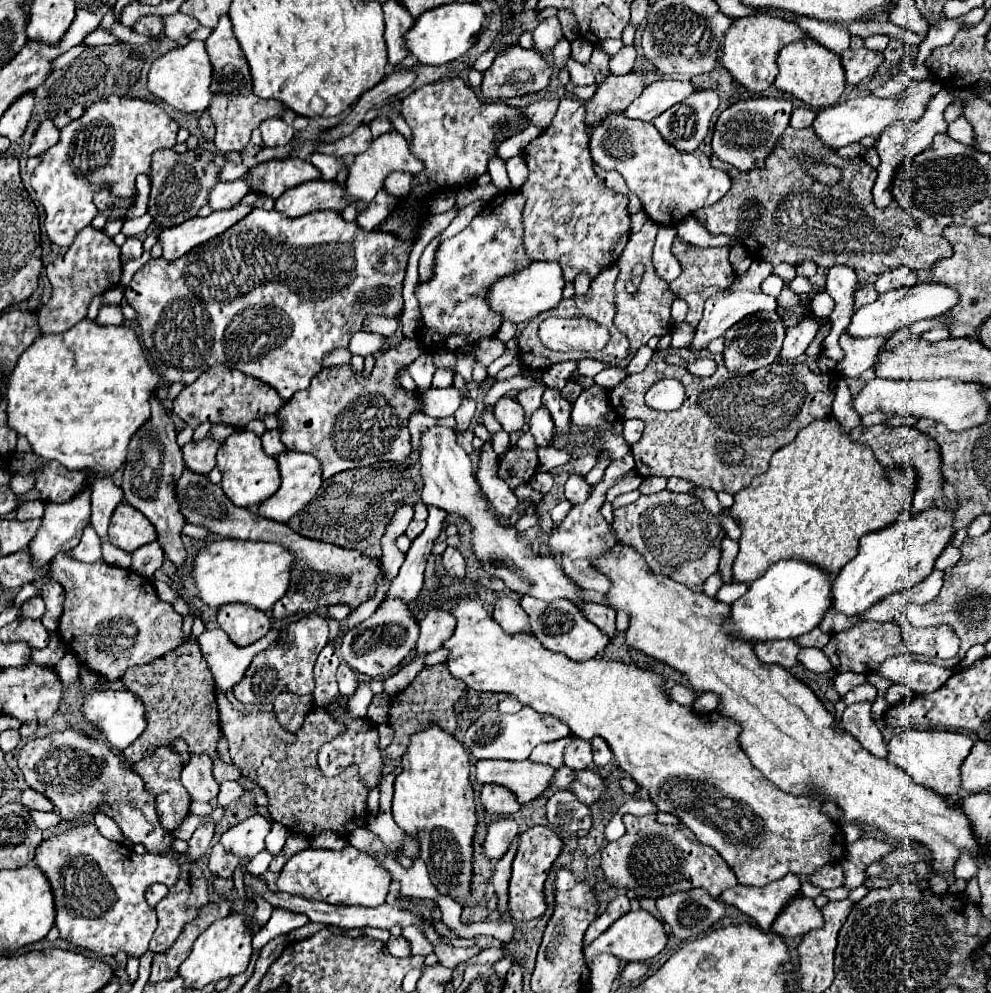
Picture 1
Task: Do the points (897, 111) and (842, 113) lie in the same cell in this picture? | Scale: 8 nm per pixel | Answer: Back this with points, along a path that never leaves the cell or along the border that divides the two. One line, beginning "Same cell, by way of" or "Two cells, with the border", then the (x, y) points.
Same cell, by way of (870, 123)

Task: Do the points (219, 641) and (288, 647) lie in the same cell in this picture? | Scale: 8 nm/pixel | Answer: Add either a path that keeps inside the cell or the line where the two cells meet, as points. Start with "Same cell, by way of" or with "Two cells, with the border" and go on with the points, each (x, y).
Two cells, with the border (239, 683), (251, 662), (257, 657), (257, 654), (270, 649), (271, 646), (276, 645), (280, 641), (282, 636), (280, 630)

